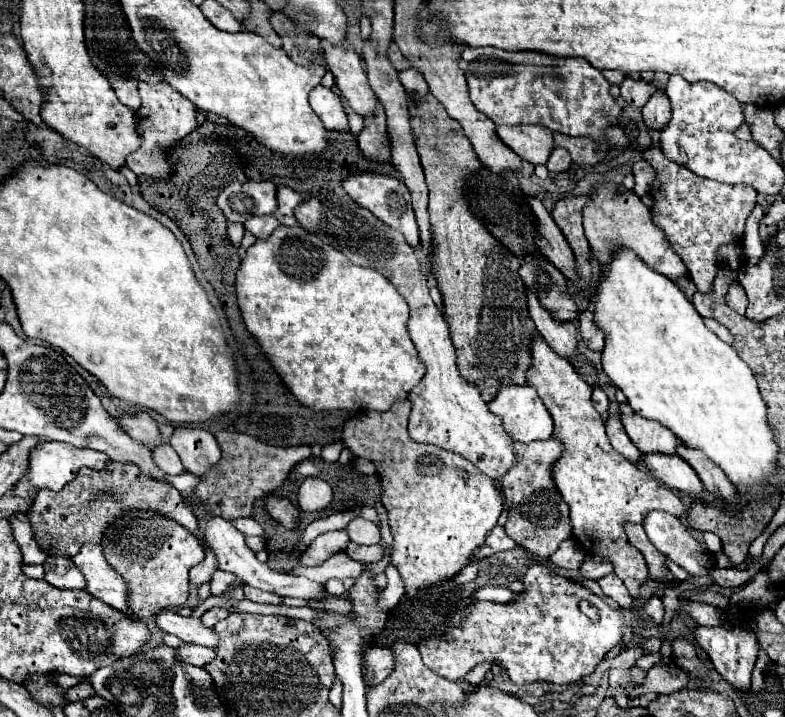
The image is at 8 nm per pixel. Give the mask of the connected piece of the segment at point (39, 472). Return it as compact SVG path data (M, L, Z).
M41 442L37 444L31 454L29 454L29 468L27 472L19 478L19 482L13 486L11 494L25 500L25 502L33 502L35 492L39 492L41 488L49 488L59 492L67 482L71 482L71 478L77 476L77 472L81 468L93 468L93 470L103 470L109 464L109 456L91 448L73 448L69 444L63 442Z

